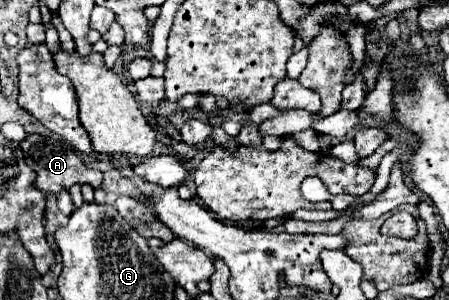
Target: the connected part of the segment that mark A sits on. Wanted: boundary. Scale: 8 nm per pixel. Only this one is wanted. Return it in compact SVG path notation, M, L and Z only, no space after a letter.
M29 134L23 142L21 142L21 150L25 154L25 162L37 172L37 180L35 180L35 188L43 190L43 192L51 192L57 194L61 190L67 190L73 184L91 184L91 186L99 186L103 176L99 170L89 168L81 156L69 146L63 144L59 140L53 138L45 138L39 134Z

